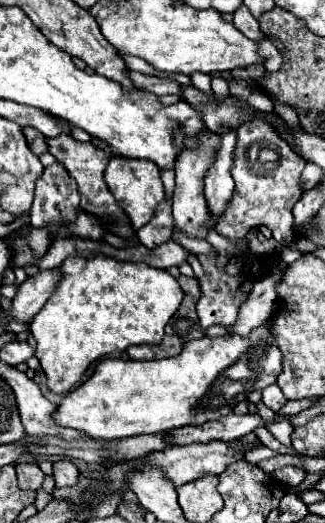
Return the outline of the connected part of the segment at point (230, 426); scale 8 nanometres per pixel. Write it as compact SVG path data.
M227 414L221 420L205 422L201 426L183 426L173 430L175 444L193 444L193 442L211 442L211 440L237 440L249 432L253 432L257 426L265 426L267 422L259 414Z

